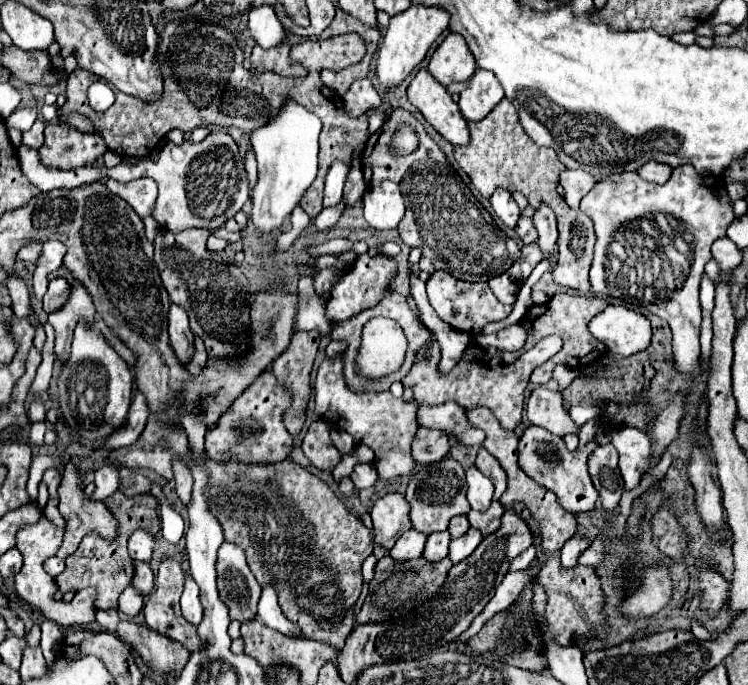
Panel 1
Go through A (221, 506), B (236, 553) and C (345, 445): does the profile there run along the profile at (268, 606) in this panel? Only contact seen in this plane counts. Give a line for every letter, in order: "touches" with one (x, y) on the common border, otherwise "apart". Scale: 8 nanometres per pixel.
A: touches (282, 609)
B: touches (258, 603)
C: apart

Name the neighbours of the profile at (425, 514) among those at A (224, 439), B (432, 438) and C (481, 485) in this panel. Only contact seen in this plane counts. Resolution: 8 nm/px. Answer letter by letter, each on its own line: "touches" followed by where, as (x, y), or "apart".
A: apart
B: touches (432, 462)
C: touches (467, 490)

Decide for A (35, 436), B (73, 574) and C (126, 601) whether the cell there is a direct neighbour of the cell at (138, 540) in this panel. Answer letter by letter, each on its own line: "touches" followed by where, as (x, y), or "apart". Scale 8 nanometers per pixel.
A: apart
B: touches (127, 549)
C: apart

